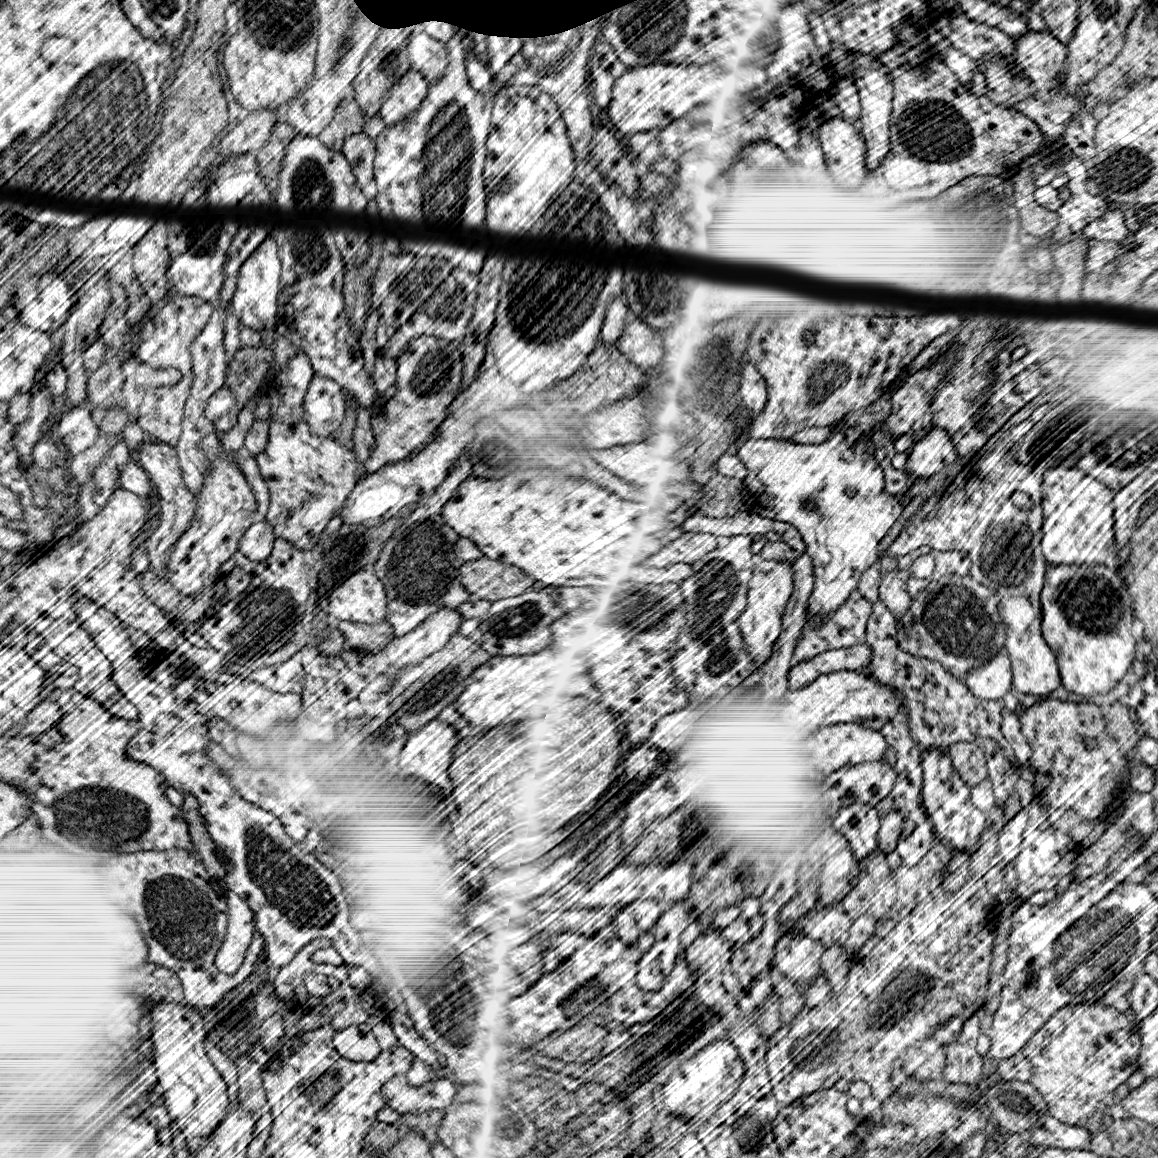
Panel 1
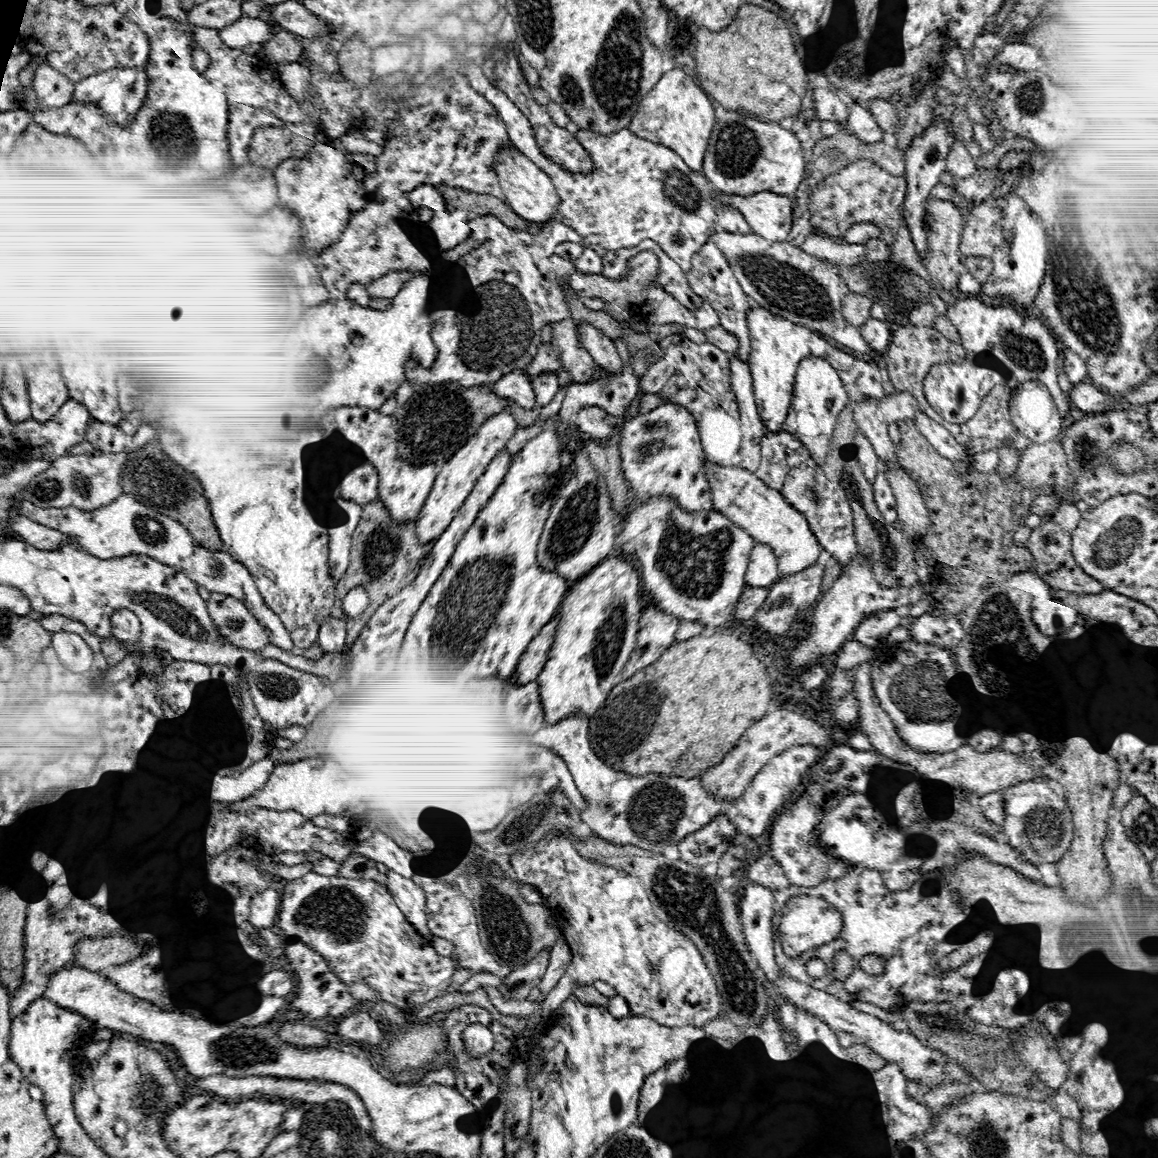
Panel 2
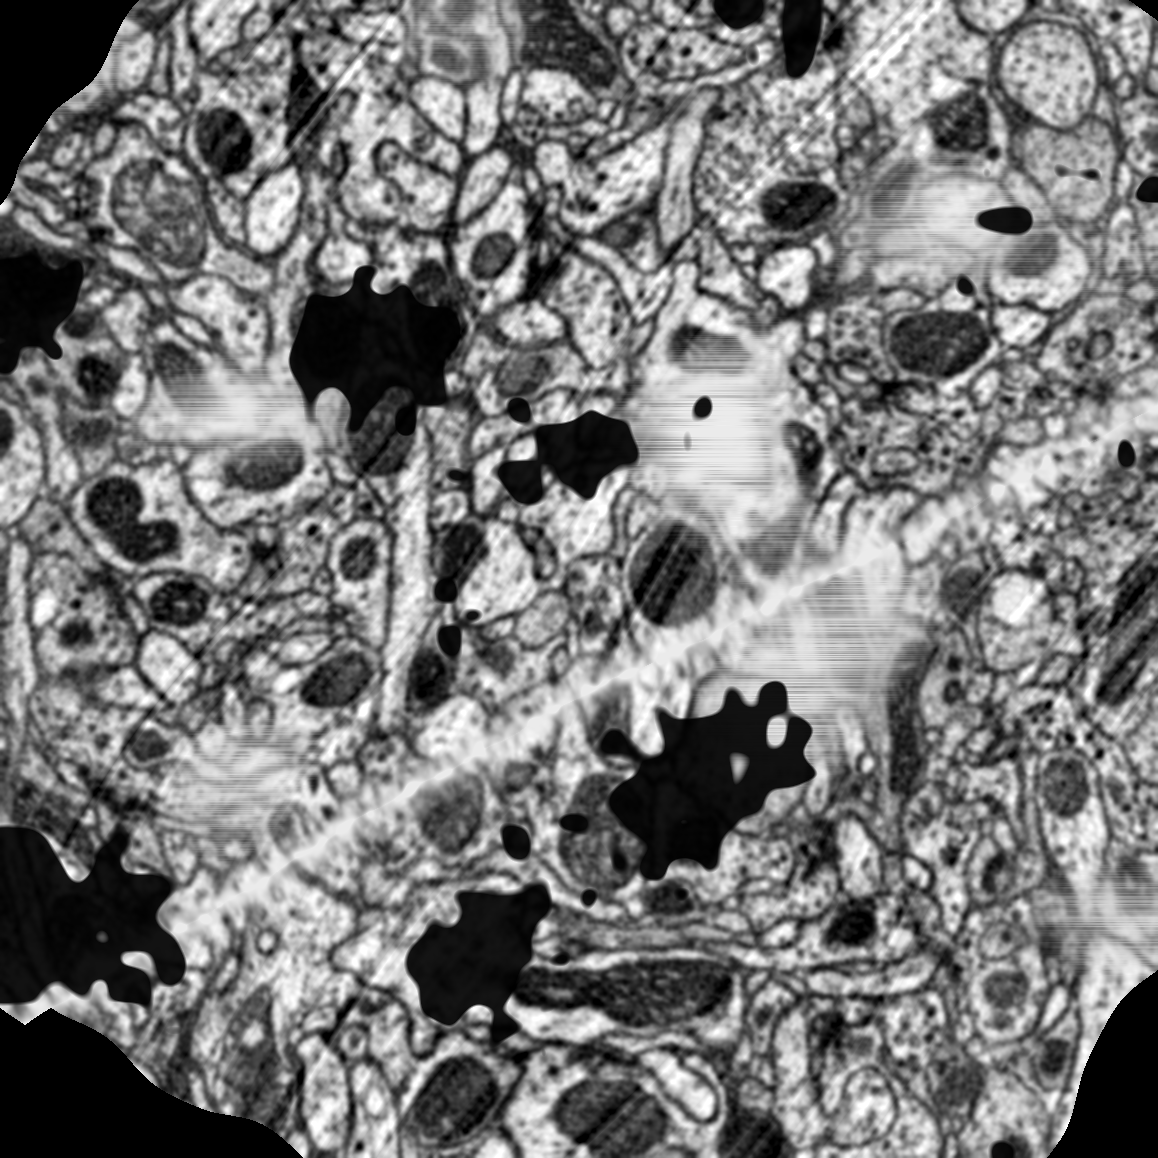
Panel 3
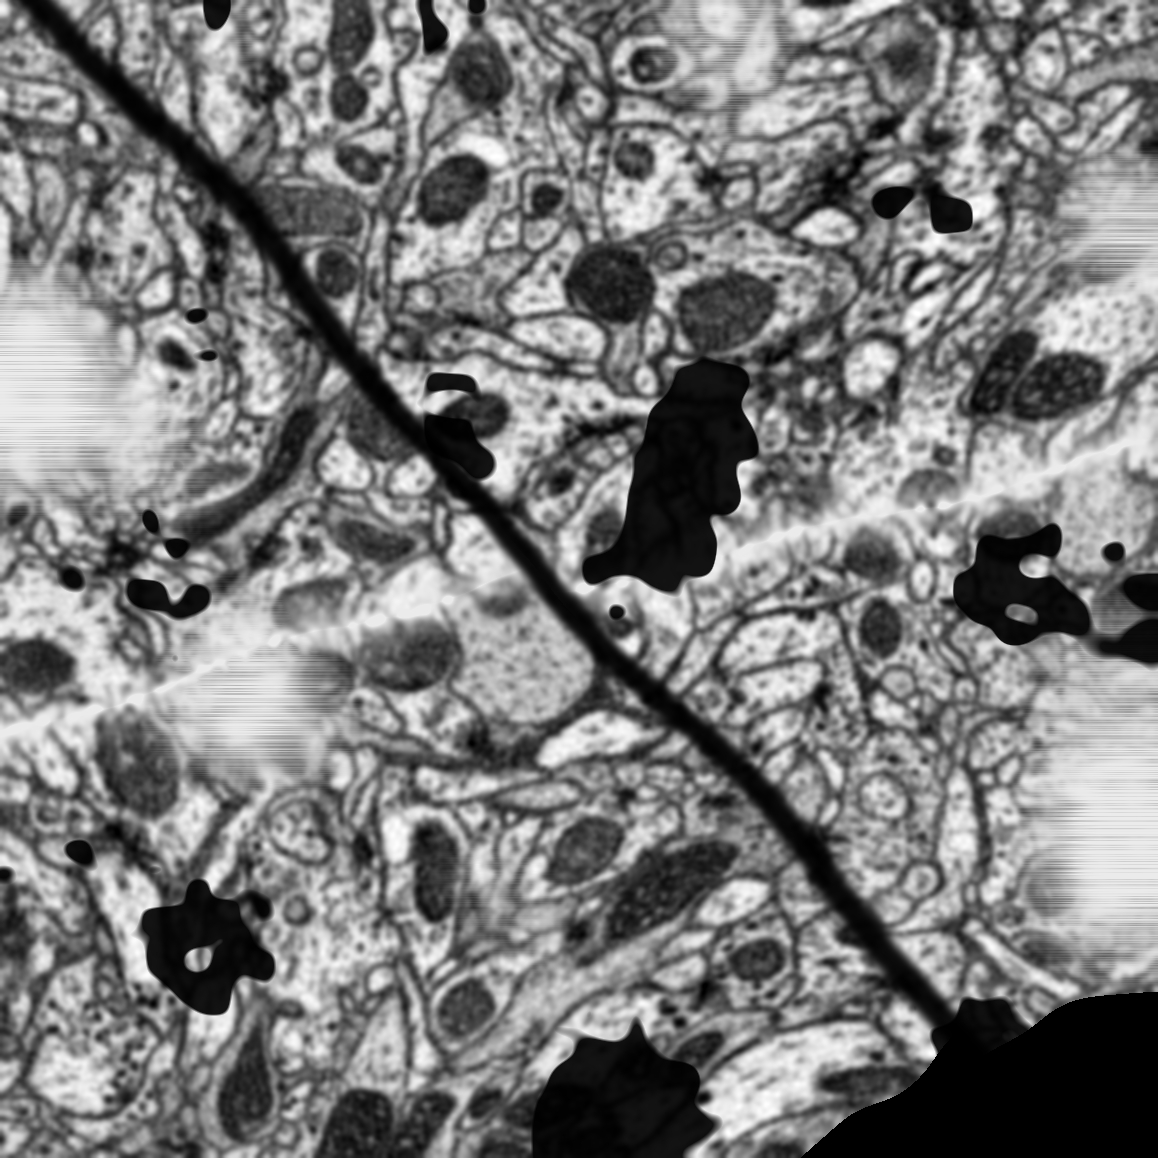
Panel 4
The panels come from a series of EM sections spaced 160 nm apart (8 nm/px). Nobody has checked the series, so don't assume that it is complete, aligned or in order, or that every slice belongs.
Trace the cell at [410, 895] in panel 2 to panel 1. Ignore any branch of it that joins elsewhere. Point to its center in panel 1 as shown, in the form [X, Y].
[258, 542]

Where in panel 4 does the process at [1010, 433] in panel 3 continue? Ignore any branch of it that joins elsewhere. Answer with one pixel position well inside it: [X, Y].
[900, 681]

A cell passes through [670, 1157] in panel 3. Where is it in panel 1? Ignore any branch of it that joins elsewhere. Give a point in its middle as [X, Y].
[155, 982]

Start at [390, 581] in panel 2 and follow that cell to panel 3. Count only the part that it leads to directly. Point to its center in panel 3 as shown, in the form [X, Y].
[450, 422]

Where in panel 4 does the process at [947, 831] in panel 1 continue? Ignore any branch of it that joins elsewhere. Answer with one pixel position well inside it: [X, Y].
[885, 712]

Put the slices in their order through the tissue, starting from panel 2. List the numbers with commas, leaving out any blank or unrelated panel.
2, 4, 1, 3

